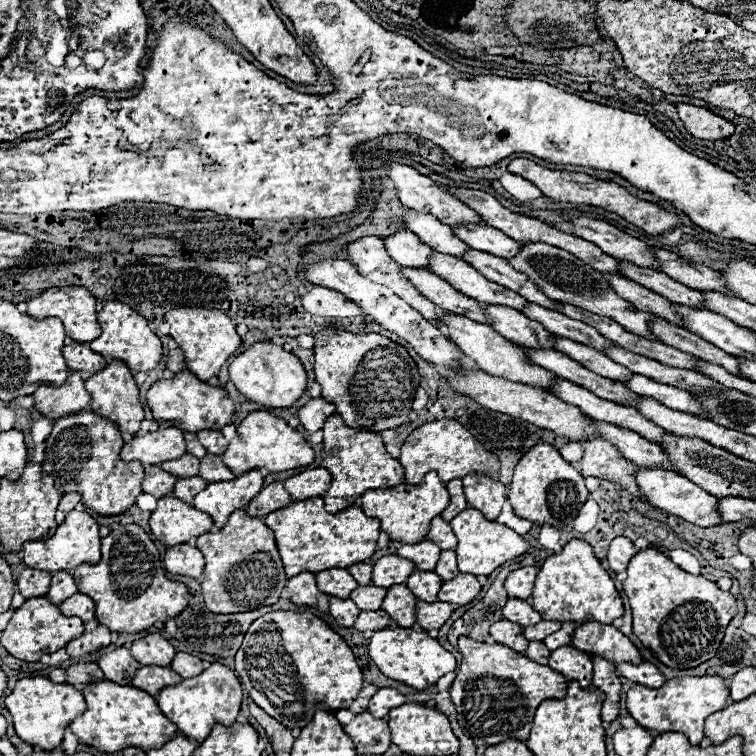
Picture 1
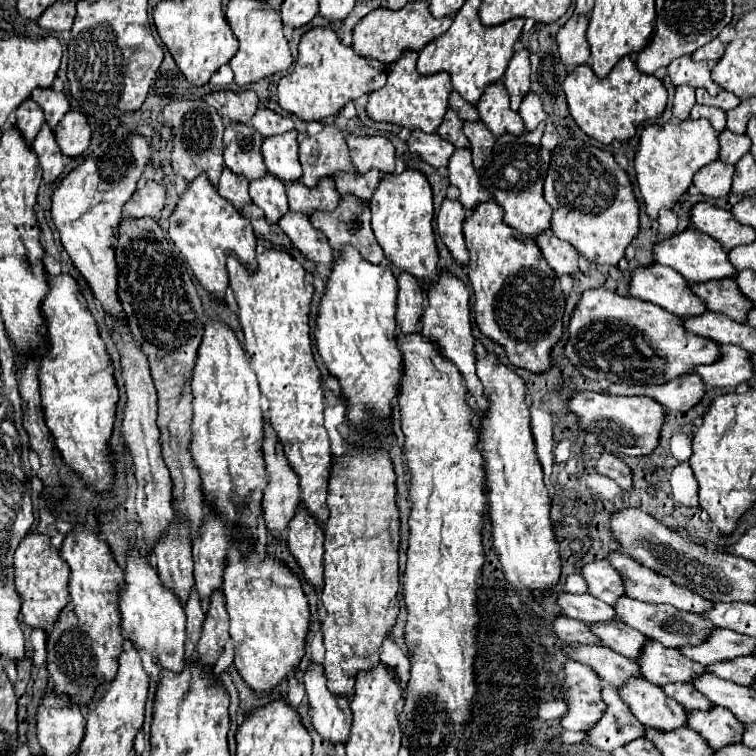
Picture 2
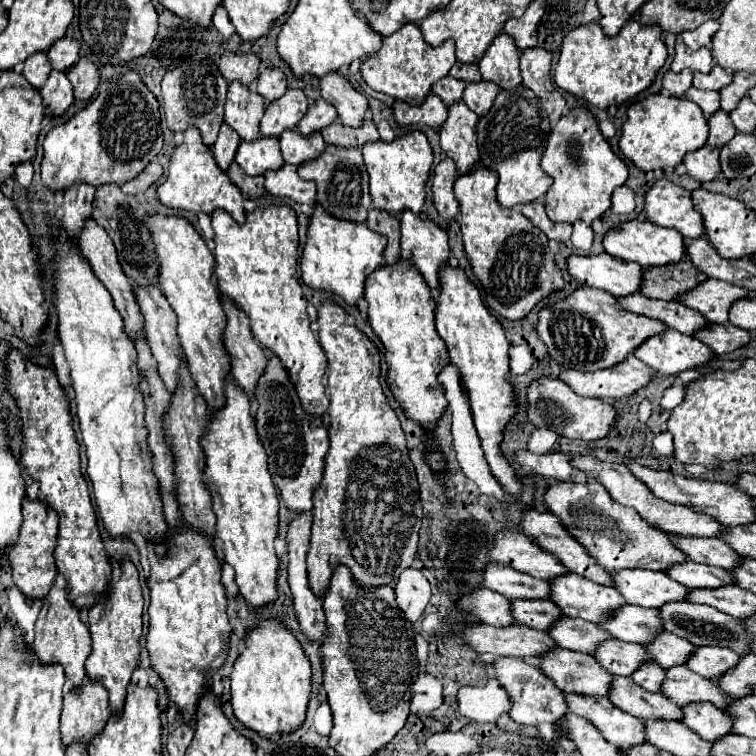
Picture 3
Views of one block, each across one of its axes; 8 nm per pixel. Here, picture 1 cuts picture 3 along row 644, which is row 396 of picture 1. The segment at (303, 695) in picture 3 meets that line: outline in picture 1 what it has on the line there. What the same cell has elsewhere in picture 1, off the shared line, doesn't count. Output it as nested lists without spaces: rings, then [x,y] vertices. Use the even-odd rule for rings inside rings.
[[[258,342],[236,356],[230,364],[230,380],[250,402],[266,408],[288,408],[306,390],[306,370],[302,362],[282,346],[276,346],[272,342]]]

